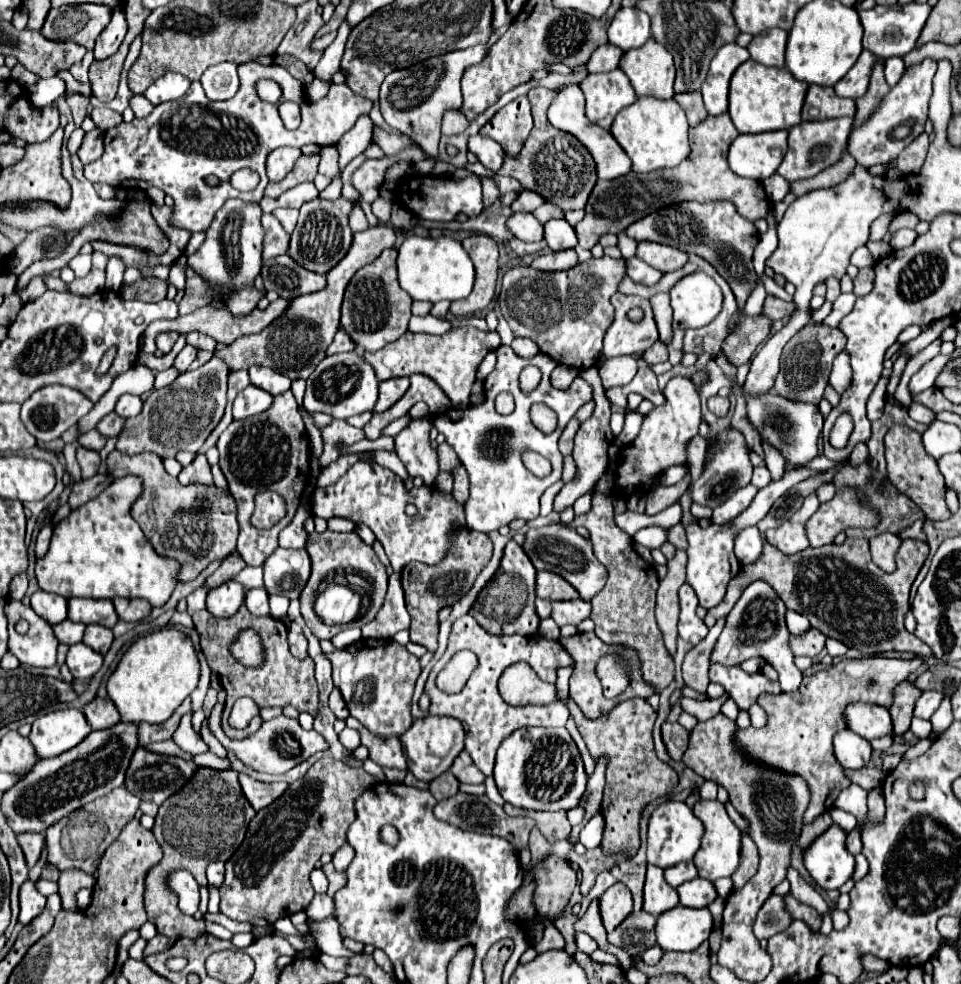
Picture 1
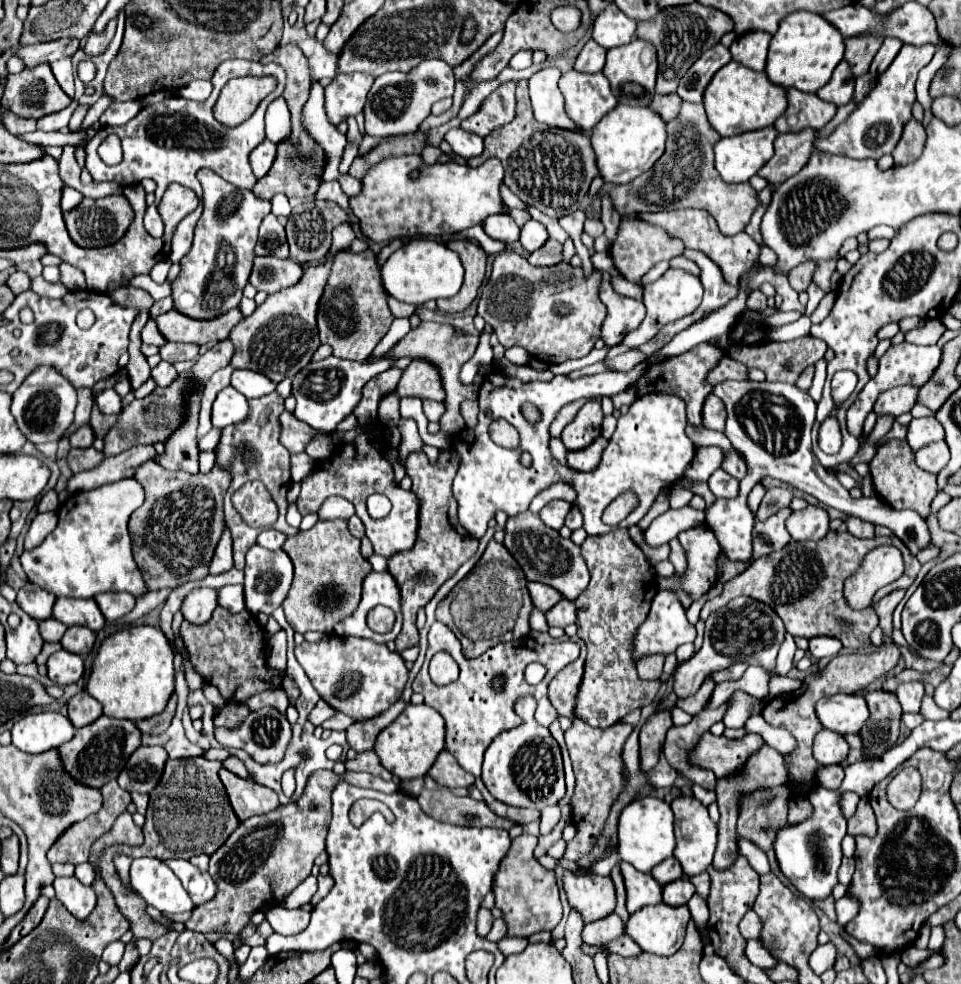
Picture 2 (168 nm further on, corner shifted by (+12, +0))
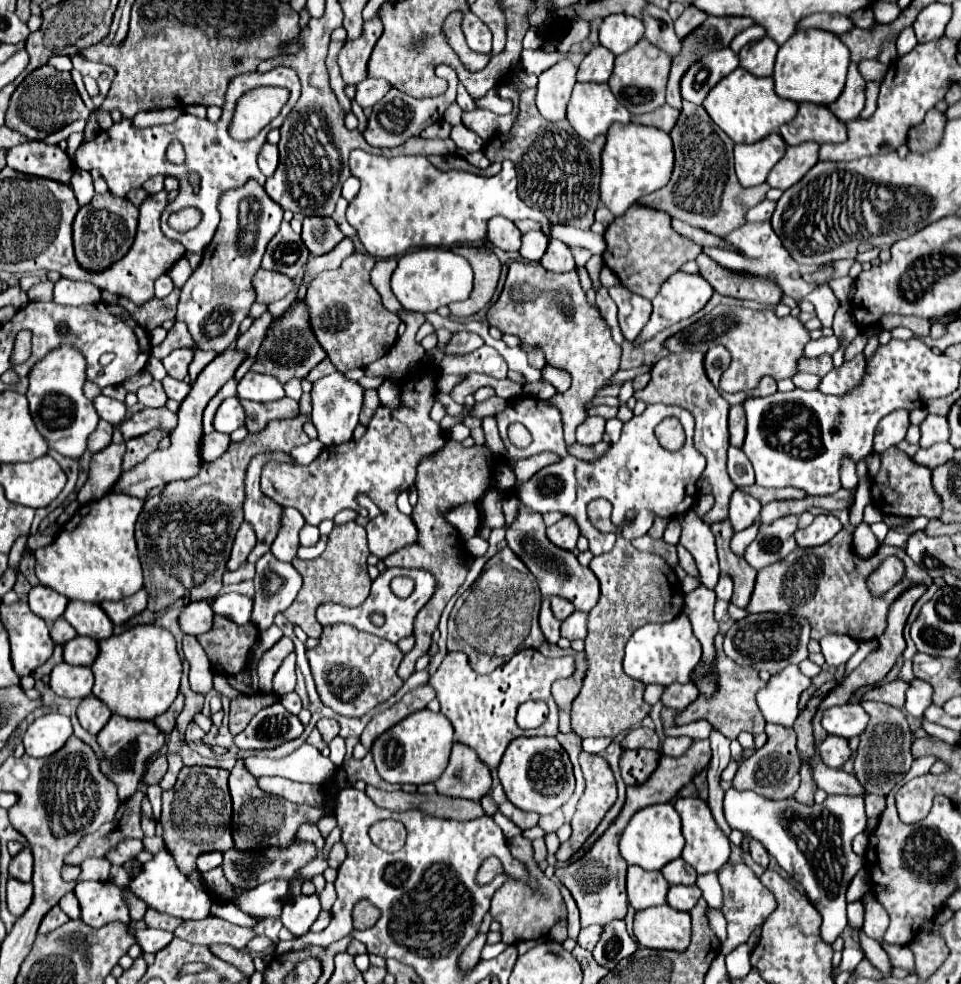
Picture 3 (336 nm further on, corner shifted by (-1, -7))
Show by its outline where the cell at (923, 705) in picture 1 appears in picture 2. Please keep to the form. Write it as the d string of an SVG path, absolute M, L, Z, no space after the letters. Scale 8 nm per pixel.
M922 682L900 684L896 690L896 698L898 698L904 712L918 712L922 696L924 696L924 684Z

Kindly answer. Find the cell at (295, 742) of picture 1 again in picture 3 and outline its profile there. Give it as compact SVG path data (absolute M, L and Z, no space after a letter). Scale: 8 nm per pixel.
M275 703L261 709L251 723L233 737L233 743L239 749L273 749L297 739L301 733L301 721L281 703Z

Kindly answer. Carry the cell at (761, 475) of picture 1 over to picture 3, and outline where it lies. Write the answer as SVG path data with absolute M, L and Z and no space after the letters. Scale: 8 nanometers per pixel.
M729 447L727 467L729 467L729 477L737 487L747 487L747 485L755 483L751 461L747 459L747 455L743 455L743 451L739 447Z

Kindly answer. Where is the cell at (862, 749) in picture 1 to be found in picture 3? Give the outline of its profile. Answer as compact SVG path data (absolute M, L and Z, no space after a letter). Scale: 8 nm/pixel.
M831 735L819 745L817 751L821 753L823 761L825 761L827 767L831 767L831 769L843 767L845 761L847 761L847 759L851 757L851 753L853 753L853 751L849 749L847 739L843 739L843 737L831 737Z

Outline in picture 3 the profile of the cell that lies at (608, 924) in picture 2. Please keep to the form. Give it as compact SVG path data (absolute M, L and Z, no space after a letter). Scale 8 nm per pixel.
M601 925L585 927L585 929L581 929L577 943L579 943L579 945L583 945L587 951L593 951L593 949L595 949L595 945L597 945L597 941L601 939L601 933L603 933L603 927L601 927Z

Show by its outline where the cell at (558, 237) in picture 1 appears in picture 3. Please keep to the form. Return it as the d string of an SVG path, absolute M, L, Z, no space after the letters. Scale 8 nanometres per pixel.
M529 231L523 235L523 245L519 249L521 257L527 261L539 261L549 247L549 237L543 231Z

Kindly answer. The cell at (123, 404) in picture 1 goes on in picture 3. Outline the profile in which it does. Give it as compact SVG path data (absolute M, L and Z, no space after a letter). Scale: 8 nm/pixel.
M99 395L99 397L95 397L93 405L95 405L95 411L99 413L99 417L105 419L107 423L111 423L111 425L117 425L117 423L121 423L125 419L127 407L125 407L125 403L117 401L117 399Z

